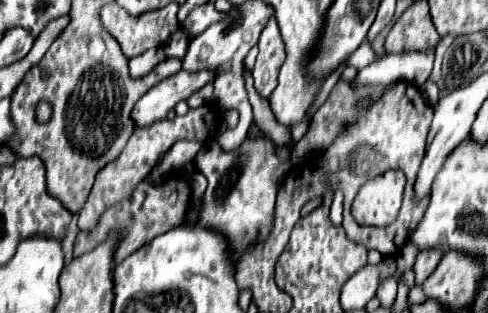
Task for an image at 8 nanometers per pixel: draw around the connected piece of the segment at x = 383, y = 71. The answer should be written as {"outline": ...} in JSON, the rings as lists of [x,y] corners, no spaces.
{"outline":[[[404,52],[404,54],[384,54],[376,56],[366,68],[358,70],[352,80],[352,88],[364,86],[388,86],[398,78],[410,80],[416,88],[428,80],[434,64],[434,52]]]}

